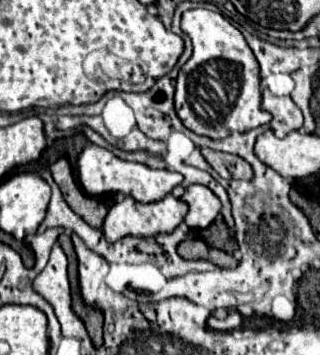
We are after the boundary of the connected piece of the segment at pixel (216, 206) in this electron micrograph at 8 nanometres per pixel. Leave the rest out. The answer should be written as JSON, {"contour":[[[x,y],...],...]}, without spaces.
{"contour":[[[191,185],[185,189],[181,197],[189,205],[189,213],[185,215],[185,223],[191,229],[205,229],[213,223],[217,213],[221,211],[219,197],[205,185]]]}

